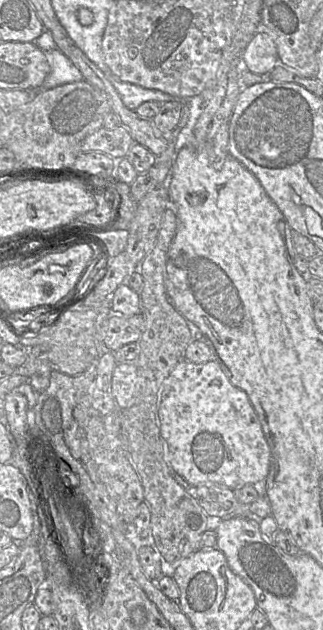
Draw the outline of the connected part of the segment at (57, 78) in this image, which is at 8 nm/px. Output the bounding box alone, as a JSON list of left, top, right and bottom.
[34,30,84,90]

